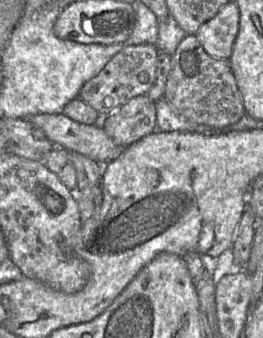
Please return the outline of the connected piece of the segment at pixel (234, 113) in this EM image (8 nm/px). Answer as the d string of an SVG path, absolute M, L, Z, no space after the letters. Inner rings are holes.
M186 35L171 60L163 96L180 118L214 128L225 128L238 122L245 114L241 93L228 60L210 56L196 35Z

